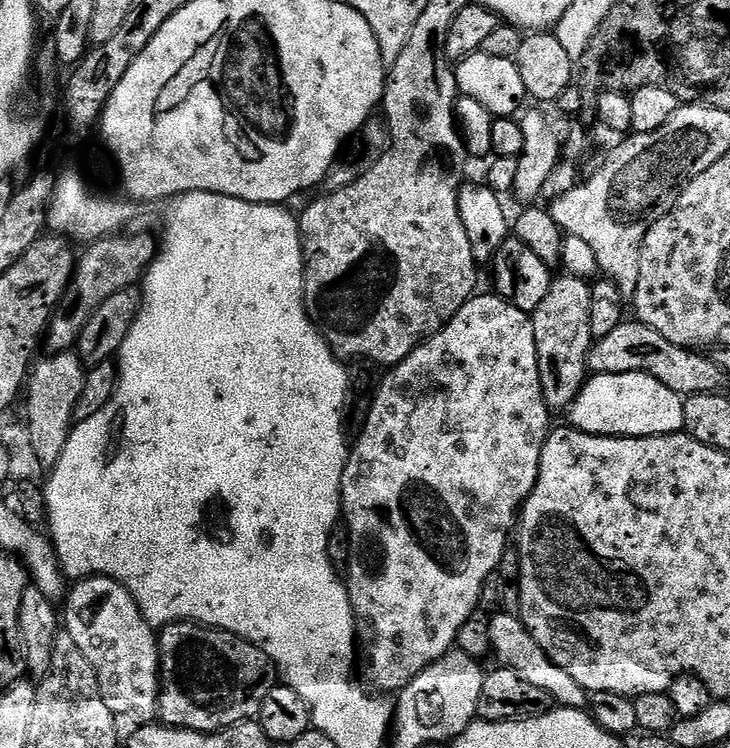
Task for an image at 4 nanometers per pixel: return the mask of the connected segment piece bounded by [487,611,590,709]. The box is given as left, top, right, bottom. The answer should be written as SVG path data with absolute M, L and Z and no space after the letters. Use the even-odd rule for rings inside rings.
M497 611L495 615L496 617L487 621L491 655L497 656L500 659L497 661L503 667L522 674L522 678L526 678L526 682L531 682L533 686L546 690L546 694L550 694L550 698L559 707L587 709L590 693L582 686L578 686L578 682L574 682L574 678L570 678L570 674L566 674L566 670L562 670L562 666L554 663L546 654L546 650L542 650L542 646L538 646L538 642L534 642L530 630L519 615L502 611Z

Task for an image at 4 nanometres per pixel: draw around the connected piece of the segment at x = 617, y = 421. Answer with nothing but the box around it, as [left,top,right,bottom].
[566,372,685,436]

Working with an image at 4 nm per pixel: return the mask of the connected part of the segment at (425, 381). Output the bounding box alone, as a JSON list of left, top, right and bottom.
[340,295,550,694]

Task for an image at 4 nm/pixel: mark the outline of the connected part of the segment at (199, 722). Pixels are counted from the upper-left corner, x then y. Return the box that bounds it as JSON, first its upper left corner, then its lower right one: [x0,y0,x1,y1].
[158,620,278,732]

